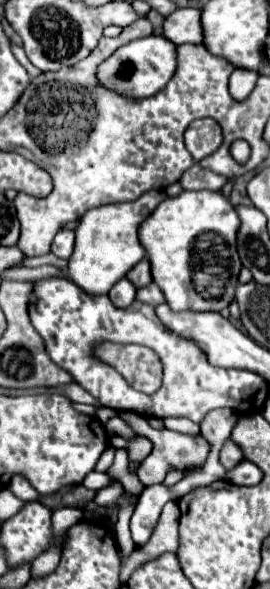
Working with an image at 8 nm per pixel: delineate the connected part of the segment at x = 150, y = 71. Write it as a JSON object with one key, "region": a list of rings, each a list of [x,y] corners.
{"region":[[[147,36],[121,46],[97,70],[99,84],[117,90],[127,98],[147,98],[157,94],[177,72],[177,46],[165,36]]]}

